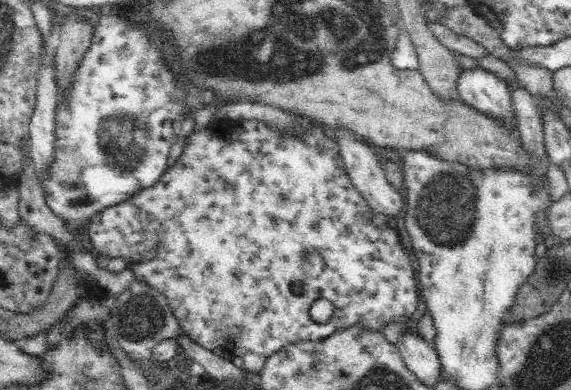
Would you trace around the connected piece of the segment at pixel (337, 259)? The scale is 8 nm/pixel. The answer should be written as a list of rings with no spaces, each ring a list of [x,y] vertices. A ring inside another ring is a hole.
[[[295,114],[289,120],[291,124],[281,126],[277,129],[274,124],[269,124],[267,120],[247,119],[241,120],[213,120],[213,126],[197,128],[194,130],[190,123],[185,130],[187,140],[185,140],[185,150],[177,158],[177,164],[168,168],[167,174],[163,174],[157,184],[143,190],[125,202],[103,210],[103,212],[91,217],[91,222],[87,226],[89,238],[93,245],[93,253],[96,256],[107,256],[111,258],[123,258],[126,269],[133,274],[133,279],[138,285],[143,285],[155,296],[160,295],[169,304],[169,310],[173,313],[175,321],[179,325],[180,331],[191,340],[203,346],[207,350],[221,348],[224,352],[232,353],[233,356],[242,358],[244,369],[247,371],[260,372],[265,364],[266,358],[281,350],[288,344],[303,340],[317,340],[333,334],[337,328],[359,324],[361,326],[372,327],[373,330],[382,330],[389,320],[407,320],[417,308],[417,282],[415,280],[415,268],[413,268],[412,252],[405,248],[401,242],[398,229],[391,228],[391,224],[386,223],[377,226],[373,222],[373,207],[367,203],[365,196],[353,184],[352,178],[345,167],[343,156],[337,142],[333,138],[332,132],[322,124],[313,122],[303,114]],[[309,248],[319,250],[325,256],[325,266],[323,264],[309,264]],[[289,280],[303,281],[307,285],[307,295],[297,297],[289,289]],[[318,298],[328,298],[335,305],[333,318],[327,324],[317,324],[309,316],[311,304]]]

